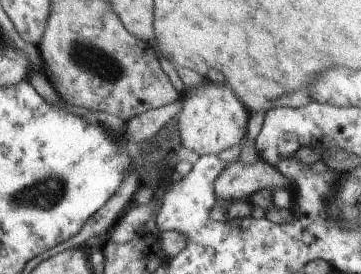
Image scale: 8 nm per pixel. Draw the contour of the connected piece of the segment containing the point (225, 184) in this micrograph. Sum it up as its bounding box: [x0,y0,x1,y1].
[214,158,294,207]

